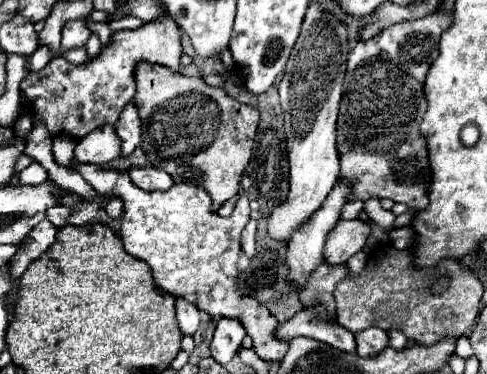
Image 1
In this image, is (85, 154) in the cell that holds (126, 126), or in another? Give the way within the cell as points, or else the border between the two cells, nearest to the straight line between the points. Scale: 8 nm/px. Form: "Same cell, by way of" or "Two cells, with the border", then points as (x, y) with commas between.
Two cells, with the border (114, 126), (114, 130), (116, 130), (116, 134), (118, 134), (121, 140), (120, 157)

